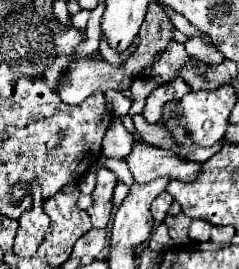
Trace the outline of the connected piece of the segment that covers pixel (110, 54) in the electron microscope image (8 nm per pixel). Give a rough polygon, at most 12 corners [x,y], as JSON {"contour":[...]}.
{"contour":[[101,31],[98,51],[107,62],[118,67],[129,58],[137,43],[135,41],[127,51],[119,53],[109,46]]}

